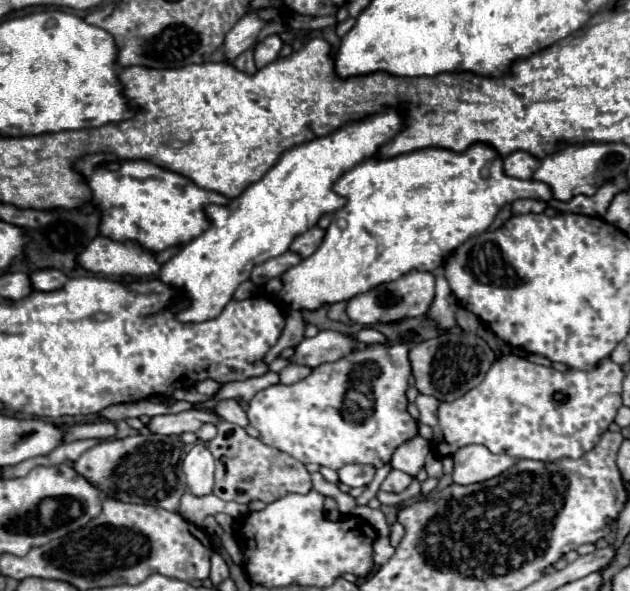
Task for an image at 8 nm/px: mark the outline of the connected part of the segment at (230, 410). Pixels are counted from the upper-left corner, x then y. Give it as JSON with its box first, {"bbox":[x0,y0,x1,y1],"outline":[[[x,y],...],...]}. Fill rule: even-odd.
{"bbox":[202,399,248,427],"outline":[[[234,399],[220,401],[216,407],[212,407],[212,409],[202,409],[202,411],[212,411],[212,413],[220,415],[220,419],[230,421],[230,423],[236,423],[236,425],[240,425],[240,427],[246,427],[246,425],[248,425],[248,417],[246,417],[244,409],[242,409]]]}

